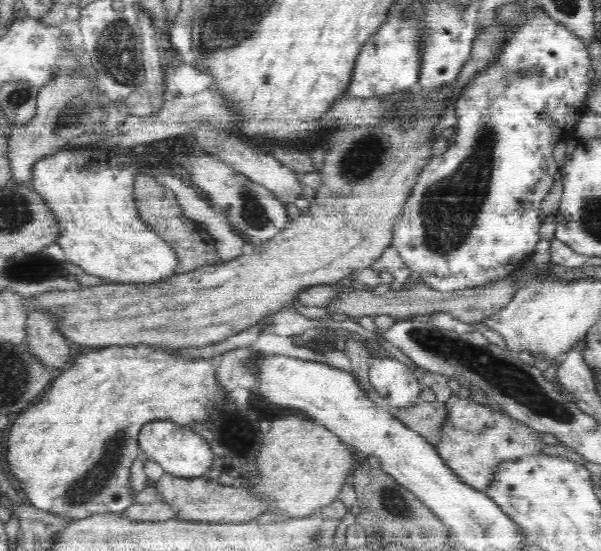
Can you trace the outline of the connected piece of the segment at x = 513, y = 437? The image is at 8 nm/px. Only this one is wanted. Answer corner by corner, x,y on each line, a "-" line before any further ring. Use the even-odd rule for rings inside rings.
453,393
446,402
447,417
443,426
442,439
436,445
438,452
454,469
454,472
475,489
485,492
494,479
502,463
515,461
527,456
543,454
549,446
541,441
541,432
526,423
507,415
506,412
459,398

